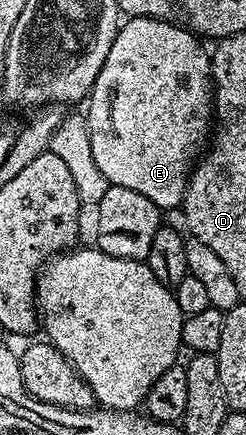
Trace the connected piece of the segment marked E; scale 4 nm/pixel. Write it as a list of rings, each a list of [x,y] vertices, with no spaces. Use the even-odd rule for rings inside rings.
[[[129,17],[117,28],[115,41],[111,41],[111,49],[107,52],[107,61],[99,69],[95,77],[93,90],[87,96],[89,103],[89,124],[87,130],[91,137],[91,154],[95,157],[95,165],[99,165],[99,173],[114,187],[135,189],[135,193],[143,193],[147,201],[162,209],[182,206],[185,197],[185,185],[189,181],[190,172],[198,162],[203,148],[211,135],[211,124],[215,119],[213,105],[213,65],[208,50],[201,48],[202,40],[188,26],[176,27],[169,19],[152,19],[151,17]]]

